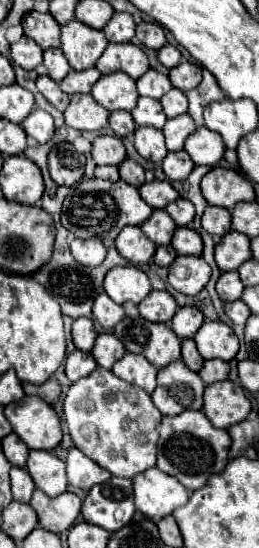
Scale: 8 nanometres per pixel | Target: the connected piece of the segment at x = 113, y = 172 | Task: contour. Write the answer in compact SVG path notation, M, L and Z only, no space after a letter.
M108 165L108 167L96 167L96 177L98 179L108 179L108 181L118 181L118 167Z

